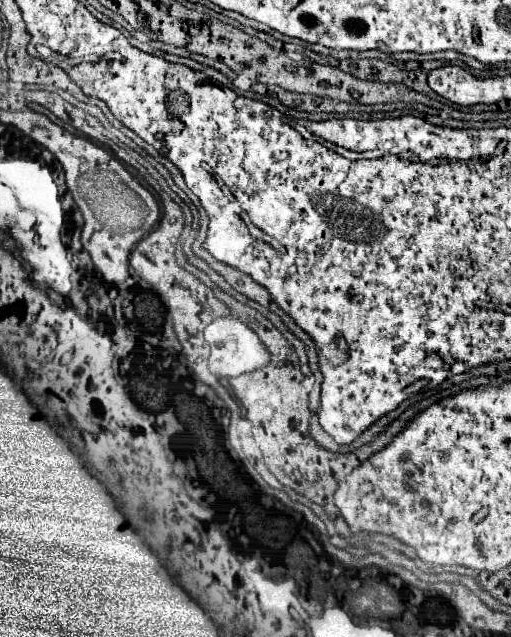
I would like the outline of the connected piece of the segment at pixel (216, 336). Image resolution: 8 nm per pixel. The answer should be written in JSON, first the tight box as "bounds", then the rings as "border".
{"bounds":[205,317,269,379],"border":[[[219,317],[205,329],[205,339],[211,345],[211,357],[209,357],[209,369],[217,373],[219,377],[231,379],[241,373],[255,371],[259,367],[265,367],[269,363],[269,353],[265,345],[259,341],[259,337],[241,321],[231,317]]]}

